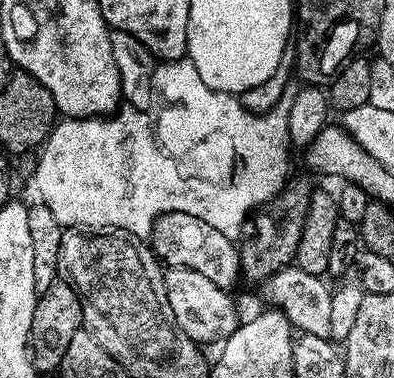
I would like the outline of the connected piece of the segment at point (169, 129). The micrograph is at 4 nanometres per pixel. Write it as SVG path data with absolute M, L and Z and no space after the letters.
M184 56L173 62L160 61L156 65L154 74L150 80L149 96L150 98L152 97L152 107L148 112L141 112L139 108L129 107L135 109L131 110L125 106L110 116L65 118L55 124L40 151L42 154L35 168L35 186L39 194L38 199L53 212L53 216L55 216L57 222L66 229L125 230L145 240L150 237L152 224L161 214L176 213L195 216L197 219L203 220L205 224L213 224L213 228L217 228L217 232L221 232L224 239L238 239L240 237L239 229L243 225L245 227L248 225L253 212L266 207L271 199L289 181L289 173L287 174L289 152L291 152L289 111L293 106L293 100L296 98L298 91L299 86L296 81L292 80L288 82L286 88L276 98L274 105L266 113L253 114L244 108L242 101L236 95L209 88L203 82L201 76L199 76L195 64L193 64L189 57Z

